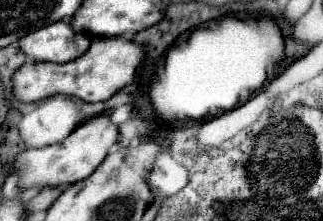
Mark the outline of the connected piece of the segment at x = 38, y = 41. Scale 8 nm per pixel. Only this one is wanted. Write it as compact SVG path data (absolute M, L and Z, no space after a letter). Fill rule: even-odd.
M55 22L39 28L19 40L19 48L35 62L69 62L79 58L91 46L91 38L73 32L67 22Z

